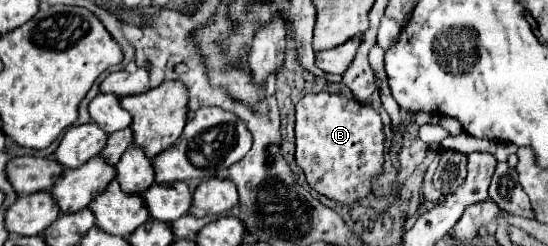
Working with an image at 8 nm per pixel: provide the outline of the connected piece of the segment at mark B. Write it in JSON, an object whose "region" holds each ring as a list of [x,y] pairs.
{"region":[[[319,92],[303,96],[295,110],[295,160],[313,190],[351,204],[371,190],[371,178],[381,172],[385,134],[381,116],[357,100]]]}

